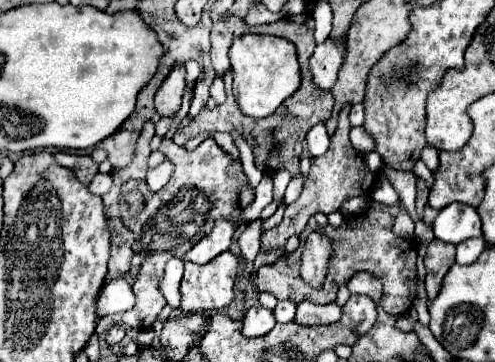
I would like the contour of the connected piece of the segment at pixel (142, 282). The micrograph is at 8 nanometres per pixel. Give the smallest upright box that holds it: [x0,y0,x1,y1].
[95,137,253,335]

